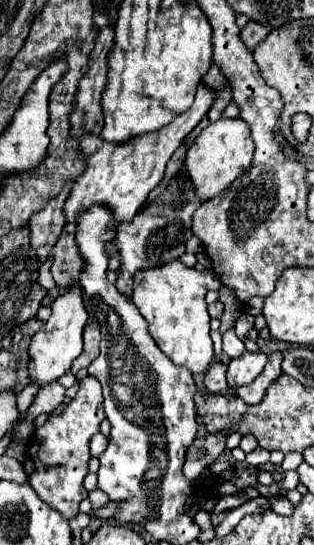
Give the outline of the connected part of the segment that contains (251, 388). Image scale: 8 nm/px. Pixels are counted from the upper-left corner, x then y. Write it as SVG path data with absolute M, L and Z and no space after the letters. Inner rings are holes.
M246 385L246 387L238 387L236 395L242 397L248 405L254 405L254 403L260 403L264 399L268 387L270 385Z

